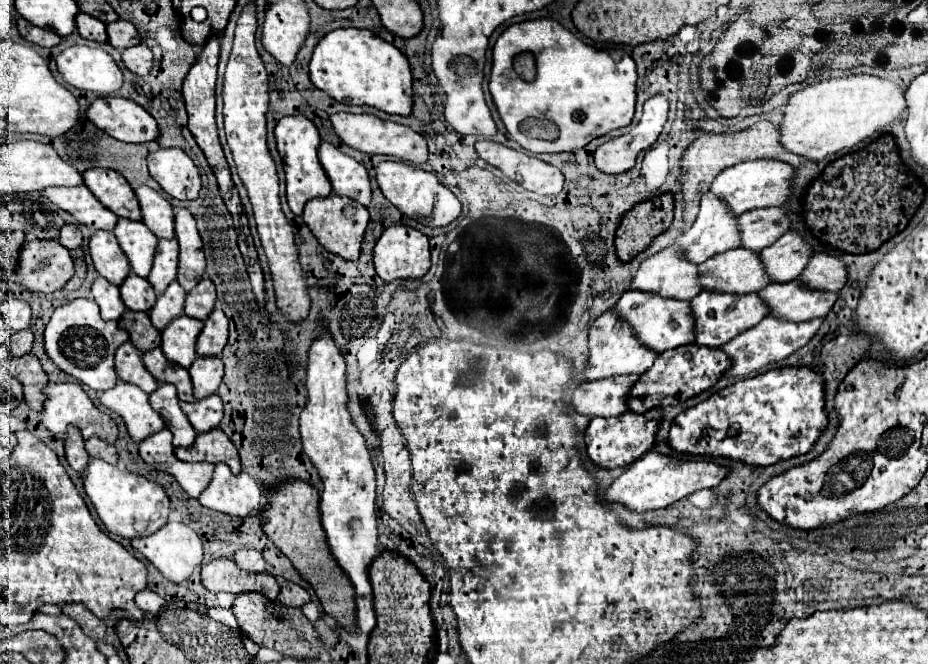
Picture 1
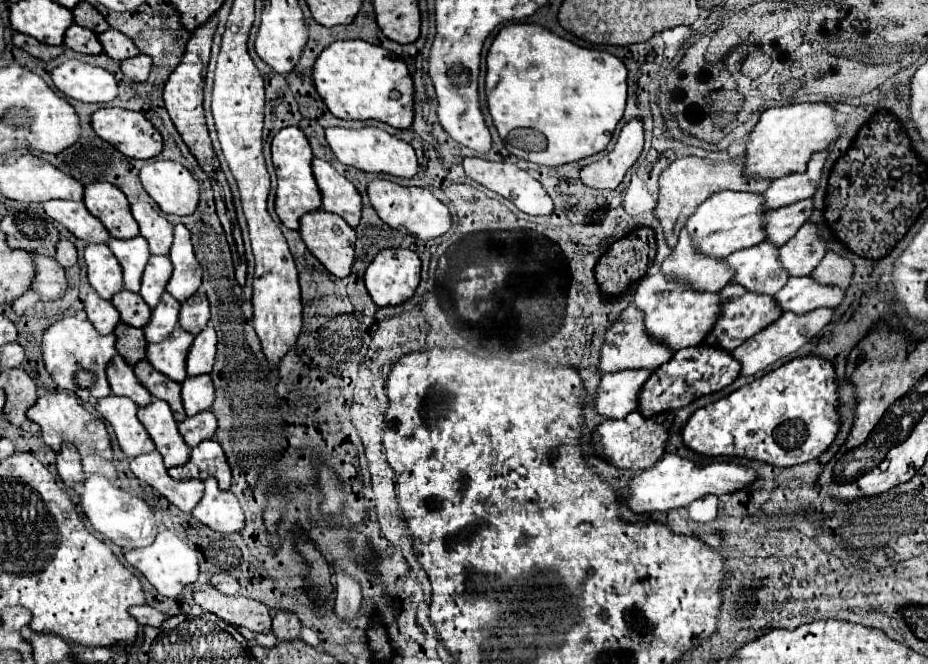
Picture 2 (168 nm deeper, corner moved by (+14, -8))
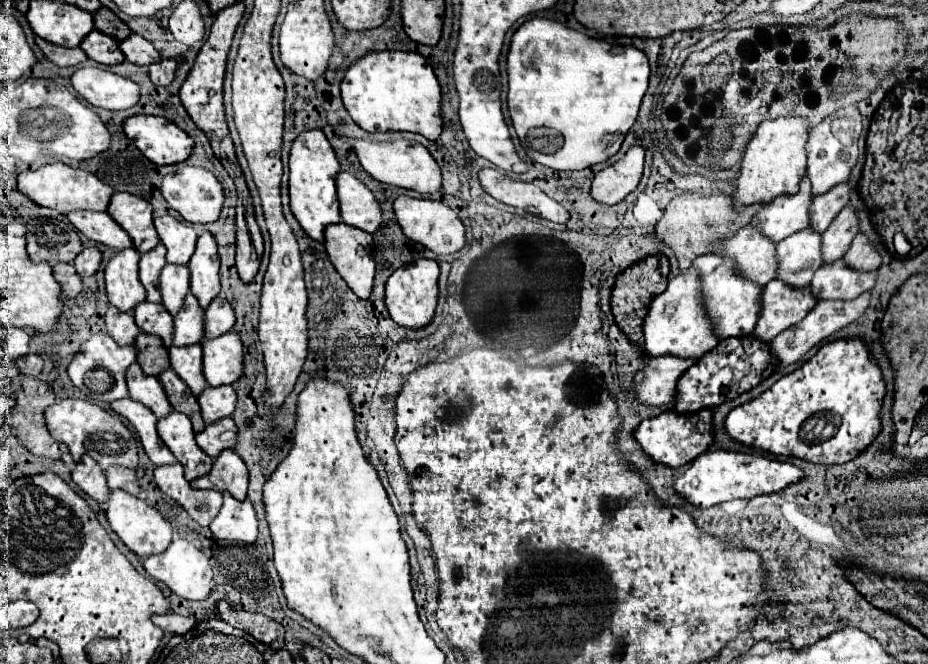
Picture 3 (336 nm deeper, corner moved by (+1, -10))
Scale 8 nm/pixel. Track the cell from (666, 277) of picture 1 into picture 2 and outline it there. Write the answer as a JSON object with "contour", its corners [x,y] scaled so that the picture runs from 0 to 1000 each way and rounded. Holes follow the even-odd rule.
{"contour":[[[739,343],[733,349],[731,370],[716,392],[711,407],[754,440],[776,440],[789,425],[787,416],[791,416],[791,410],[778,398],[778,389],[765,392],[765,386],[752,386]]]}

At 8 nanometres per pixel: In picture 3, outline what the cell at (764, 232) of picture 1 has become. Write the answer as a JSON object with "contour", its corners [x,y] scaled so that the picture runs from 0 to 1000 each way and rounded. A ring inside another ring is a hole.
{"contour":[[[904,277],[898,280],[891,292],[885,292],[883,298],[876,298],[874,313],[872,313],[872,343],[880,352],[891,346],[895,331],[911,313],[915,301],[915,280]]]}

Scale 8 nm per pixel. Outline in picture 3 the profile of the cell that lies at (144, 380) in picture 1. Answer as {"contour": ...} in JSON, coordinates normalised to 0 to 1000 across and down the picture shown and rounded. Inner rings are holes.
{"contour":[[[148,545],[141,548],[137,557],[137,581],[139,596],[163,614],[169,630],[176,630],[184,620],[184,608],[178,596],[173,575],[167,566],[158,566]]]}

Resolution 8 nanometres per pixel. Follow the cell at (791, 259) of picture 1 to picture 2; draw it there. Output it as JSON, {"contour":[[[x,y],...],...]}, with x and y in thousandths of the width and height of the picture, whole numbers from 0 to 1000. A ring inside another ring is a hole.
{"contour":[[[869,334],[860,352],[841,370],[841,395],[851,416],[871,416],[890,383],[890,361],[877,334]]]}

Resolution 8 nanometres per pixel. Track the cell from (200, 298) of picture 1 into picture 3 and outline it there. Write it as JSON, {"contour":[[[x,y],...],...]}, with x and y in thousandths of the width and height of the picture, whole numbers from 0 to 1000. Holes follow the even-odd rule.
{"contour":[[[234,446],[221,467],[221,509],[234,509],[247,500],[251,488],[253,488],[253,473],[249,458]]]}

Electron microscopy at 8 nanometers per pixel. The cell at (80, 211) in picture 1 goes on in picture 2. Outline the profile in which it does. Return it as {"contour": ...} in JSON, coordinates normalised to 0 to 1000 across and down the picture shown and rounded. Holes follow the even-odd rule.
{"contour":[[[52,301],[47,304],[47,319],[71,340],[82,358],[93,364],[114,364],[119,358],[116,346],[110,334],[99,325],[88,304],[71,304],[71,301]]]}

